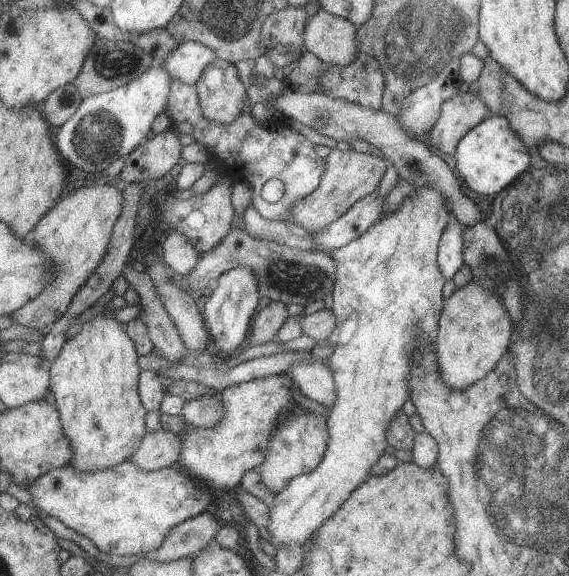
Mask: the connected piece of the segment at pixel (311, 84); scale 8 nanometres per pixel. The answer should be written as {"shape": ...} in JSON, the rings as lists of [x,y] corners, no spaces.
{"shape":[[[307,51],[298,67],[283,79],[291,89],[306,94],[321,91],[318,89],[318,77],[326,70],[327,65],[315,54]]]}

